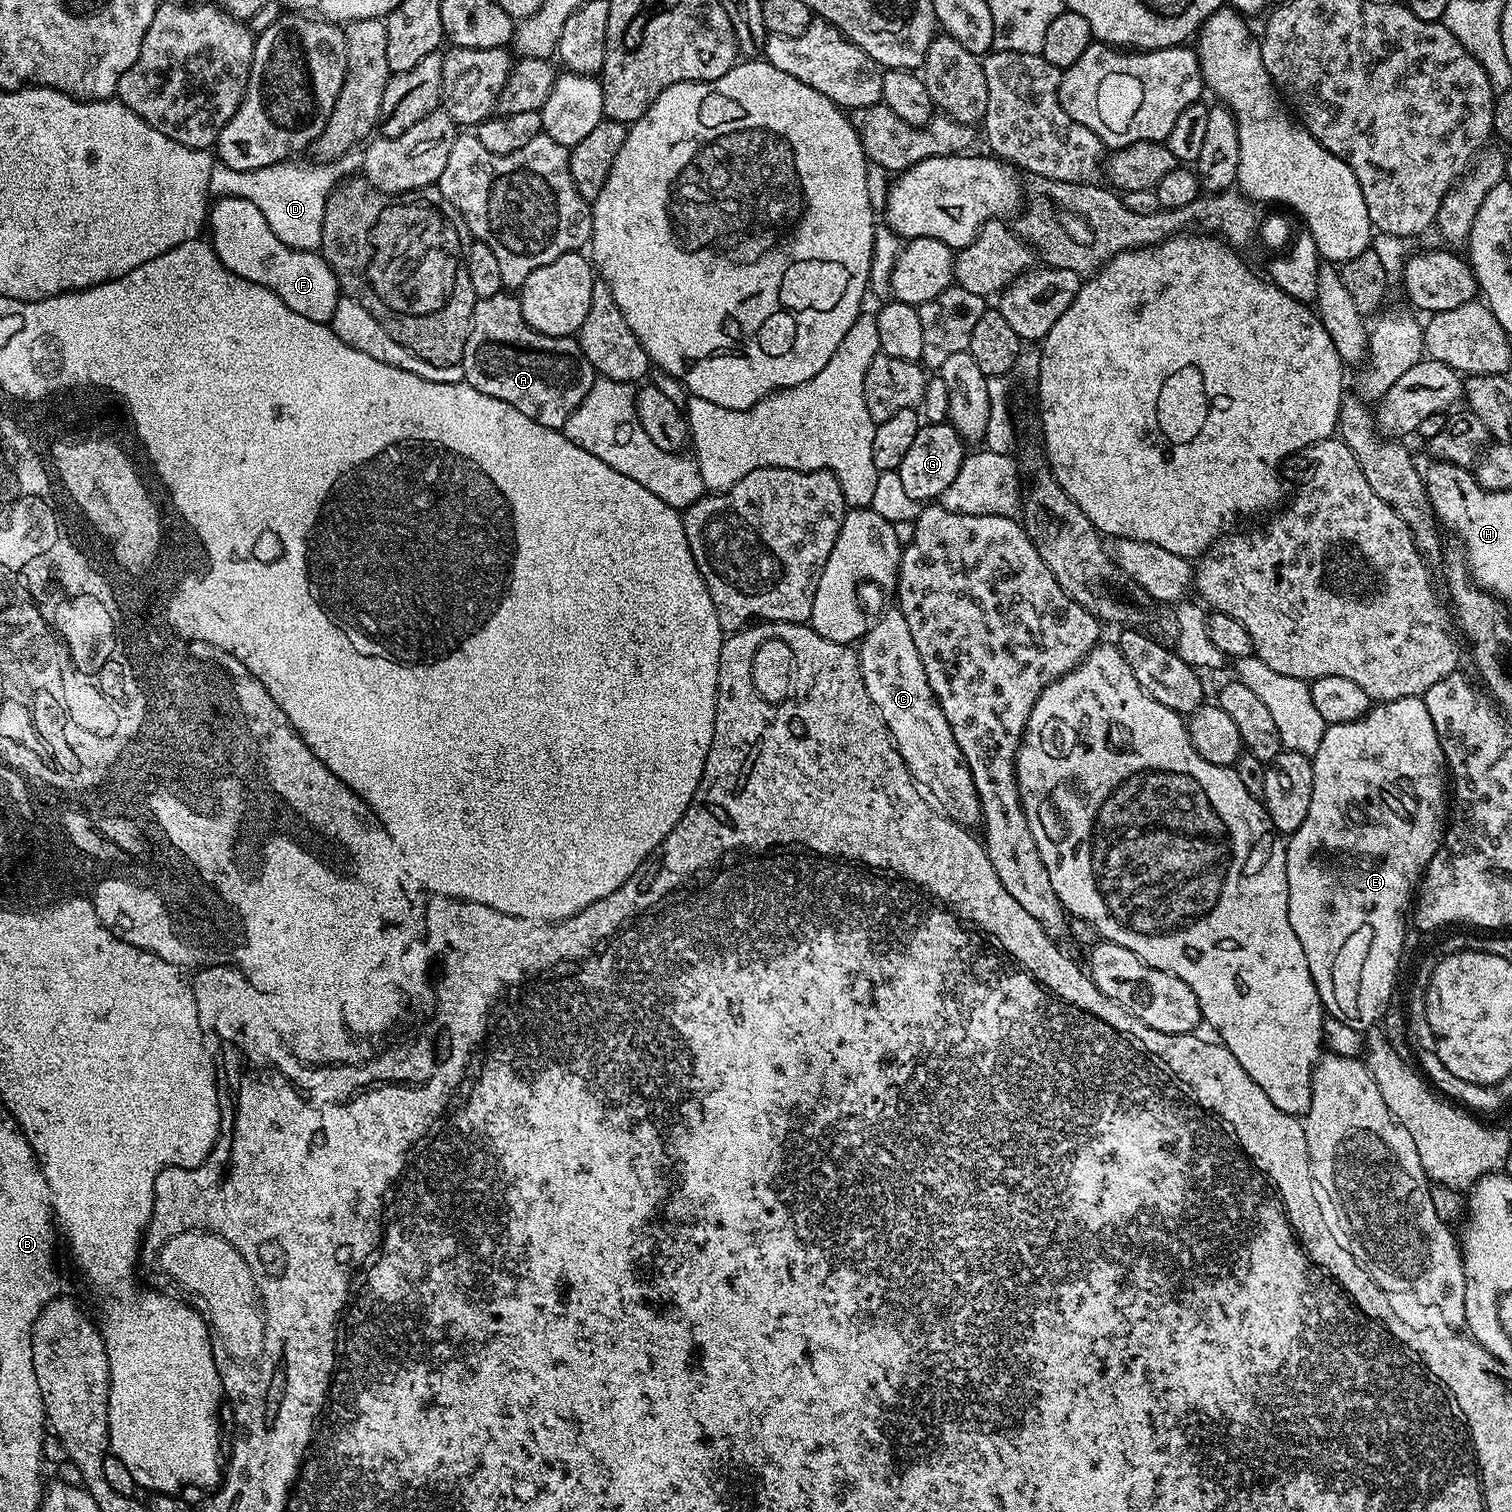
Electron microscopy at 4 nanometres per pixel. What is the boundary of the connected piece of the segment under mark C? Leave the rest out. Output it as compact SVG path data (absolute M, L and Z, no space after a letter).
M892 606L877 624L875 621L869 627L859 641L858 655L866 694L887 726L898 754L902 754L912 781L955 824L979 825L982 820L980 799L974 790L970 766L966 766L966 758L962 758L962 750L958 750L958 742L954 742L954 730L950 730L950 722L946 714L940 712L936 696L930 690L922 658L918 658L918 646L914 646L910 626L906 626L899 607Z

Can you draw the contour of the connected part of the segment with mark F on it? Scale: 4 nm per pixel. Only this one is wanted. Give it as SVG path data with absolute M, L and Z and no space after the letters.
M237 196L219 197L211 205L206 228L209 233L212 231L210 243L218 254L222 266L226 266L226 270L230 270L250 282L266 286L271 292L278 294L278 298L282 298L282 302L286 302L286 306L290 306L290 310L294 310L294 314L302 314L302 318L310 318L310 322L328 324L331 321L341 295L336 275L330 270L330 266L324 261L324 257L320 255L319 251L307 252L286 246L286 242L282 242L278 238L278 234L274 234L274 230L270 230L266 218L262 218L262 210L258 210L258 206L254 206L252 200Z

